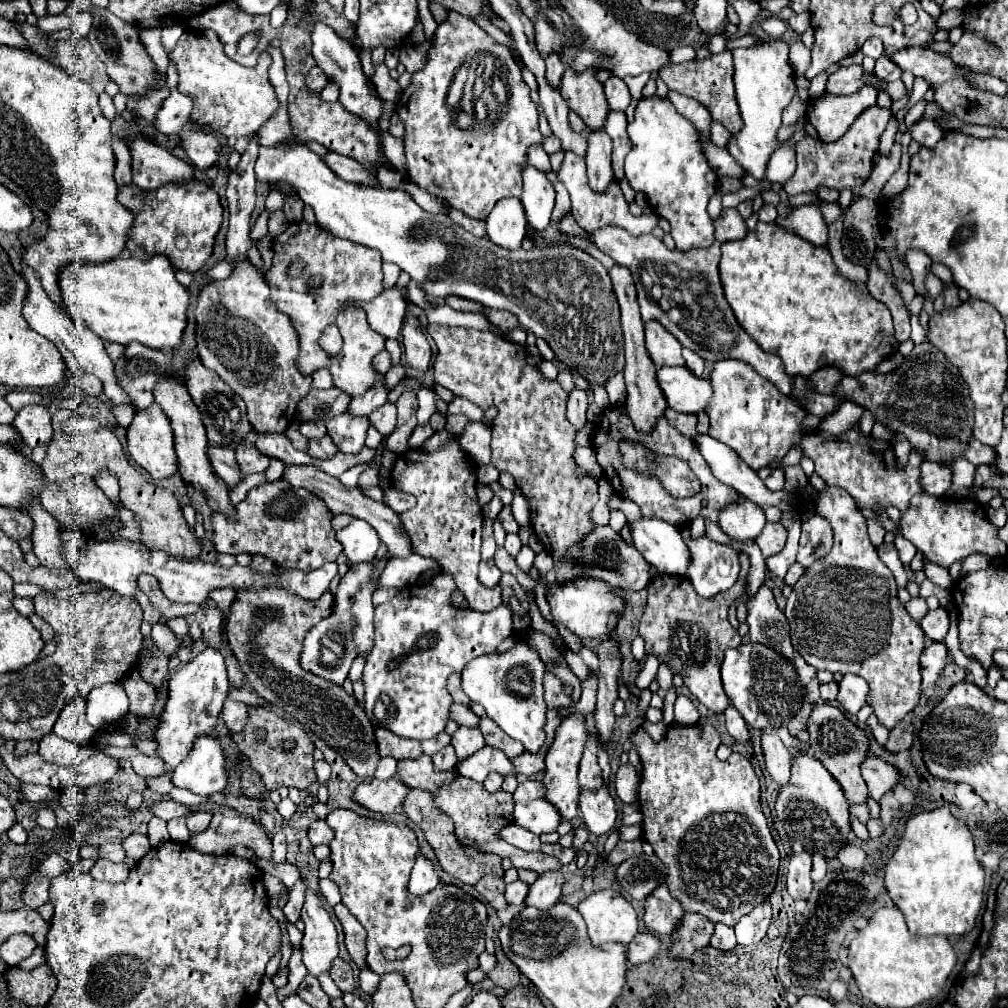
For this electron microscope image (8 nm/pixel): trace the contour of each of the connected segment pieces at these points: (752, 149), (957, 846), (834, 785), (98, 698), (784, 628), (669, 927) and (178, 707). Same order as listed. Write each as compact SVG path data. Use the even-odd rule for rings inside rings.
M765 42L755 48L735 48L733 50L735 64L735 90L737 102L741 106L743 128L739 134L731 136L727 150L737 160L739 166L745 168L755 178L765 178L767 162L783 142L777 140L777 130L781 128L781 116L787 104L795 96L795 78L793 68L789 64L789 46L785 42Z
M949 808L919 812L907 826L899 848L885 866L885 886L915 936L963 936L975 928L983 906L985 870L975 858L971 830Z
M793 754L791 782L781 788L775 810L791 842L799 842L809 854L819 852L825 860L835 860L839 850L849 844L851 816L843 788L829 770L809 754Z
M121 682L93 688L87 696L87 720L95 730L103 730L111 722L129 712L129 698Z
M761 586L755 596L747 602L747 624L749 624L749 640L771 646L779 650L783 656L793 660L793 646L789 638L789 624L785 614L779 610L773 590L769 586Z
M665 884L645 900L645 924L655 934L675 934L683 914L683 906L669 894Z
M207 648L169 678L169 700L155 732L155 740L159 742L159 756L165 760L169 772L173 772L175 766L189 754L195 738L209 734L215 728L229 688L231 682L225 668L225 656L215 648Z

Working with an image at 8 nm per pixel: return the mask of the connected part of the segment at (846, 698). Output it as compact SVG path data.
M845 674L843 680L839 682L839 696L837 700L849 714L857 714L865 704L869 696L869 684L855 674Z

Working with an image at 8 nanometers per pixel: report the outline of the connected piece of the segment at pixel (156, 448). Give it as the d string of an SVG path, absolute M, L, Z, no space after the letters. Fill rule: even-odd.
M151 404L147 410L137 412L131 426L127 428L127 448L131 458L145 468L155 480L173 478L179 472L177 466L177 454L175 454L175 438L169 424L169 418L163 414L163 410L157 404Z

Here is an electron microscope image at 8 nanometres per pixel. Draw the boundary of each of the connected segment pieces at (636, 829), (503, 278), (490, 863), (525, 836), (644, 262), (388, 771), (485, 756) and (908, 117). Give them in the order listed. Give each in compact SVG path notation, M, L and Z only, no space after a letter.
M621 826L621 840L643 840L641 826Z
M279 142L275 146L259 146L259 158L255 162L255 174L257 180L279 184L287 182L291 184L299 198L309 204L317 214L317 224L329 230L331 234L363 244L367 248L379 250L383 256L383 262L393 262L401 270L405 270L411 280L415 280L429 298L445 298L449 294L475 300L487 308L493 310L509 310L519 318L519 324L523 330L529 330L549 342L555 356L565 362L569 368L577 370L581 376L585 376L593 386L605 384L609 376L623 370L625 358L623 358L623 336L621 336L621 324L619 324L619 304L613 292L613 284L609 278L607 268L595 260L591 254L587 254L581 248L561 244L551 246L547 250L507 250L501 246L495 246L487 240L475 238L467 230L463 230L459 224L455 224L449 216L435 216L425 212L409 192L405 190L387 190L387 188L371 188L371 186L359 186L341 180L327 162L309 150L303 142L291 142L289 146Z
M419 788L409 790L409 794L407 794L405 802L403 802L403 812L425 832L427 842L433 846L435 856L437 856L441 868L443 868L447 874L451 874L451 876L455 876L455 878L483 878L483 876L487 876L487 874L491 874L491 876L503 876L503 874L505 874L505 870L503 870L503 866L501 866L503 858L497 856L497 854L481 854L481 856L477 856L477 858L467 858L467 856L463 854L463 850L459 848L459 842L457 842L457 838L455 838L455 832L453 832L455 826L453 826L451 818L449 818L443 810L437 808L435 796L433 796L429 790L419 790Z
M511 824L511 826L503 828L501 838L505 842L509 842L509 844L521 848L521 850L525 850L525 852L537 852L537 850L541 850L539 836L537 834L531 834L529 830L525 830L525 828L517 826L517 824Z
M619 228L597 230L595 234L591 234L591 242L599 250L609 254L617 264L629 266L629 270L633 272L643 322L659 320L681 342L681 346L691 348L707 362L729 358L743 360L753 366L757 374L773 382L781 394L791 392L793 378L785 372L783 362L779 362L775 354L765 352L747 332L743 332L725 296L717 288L715 276L719 276L717 264L721 258L719 242L709 248L691 248L687 252L679 252L669 250L653 234L643 234L637 238Z
M393 756L383 758L383 760L379 762L379 766L377 766L375 778L379 778L379 780L389 780L389 778L397 776L397 764L399 764L399 760L395 760Z
M485 746L479 752L475 752L473 756L469 756L467 760L457 764L457 770L461 776L483 782L487 778L487 774L491 772L499 772L503 776L517 776L517 770L513 766L513 762L503 754L503 750Z
M921 100L919 104L915 104L915 106L911 106L911 108L907 110L907 114L905 114L905 118L903 118L903 122L905 122L905 126L907 126L907 128L923 116L925 106L927 106L927 100Z

